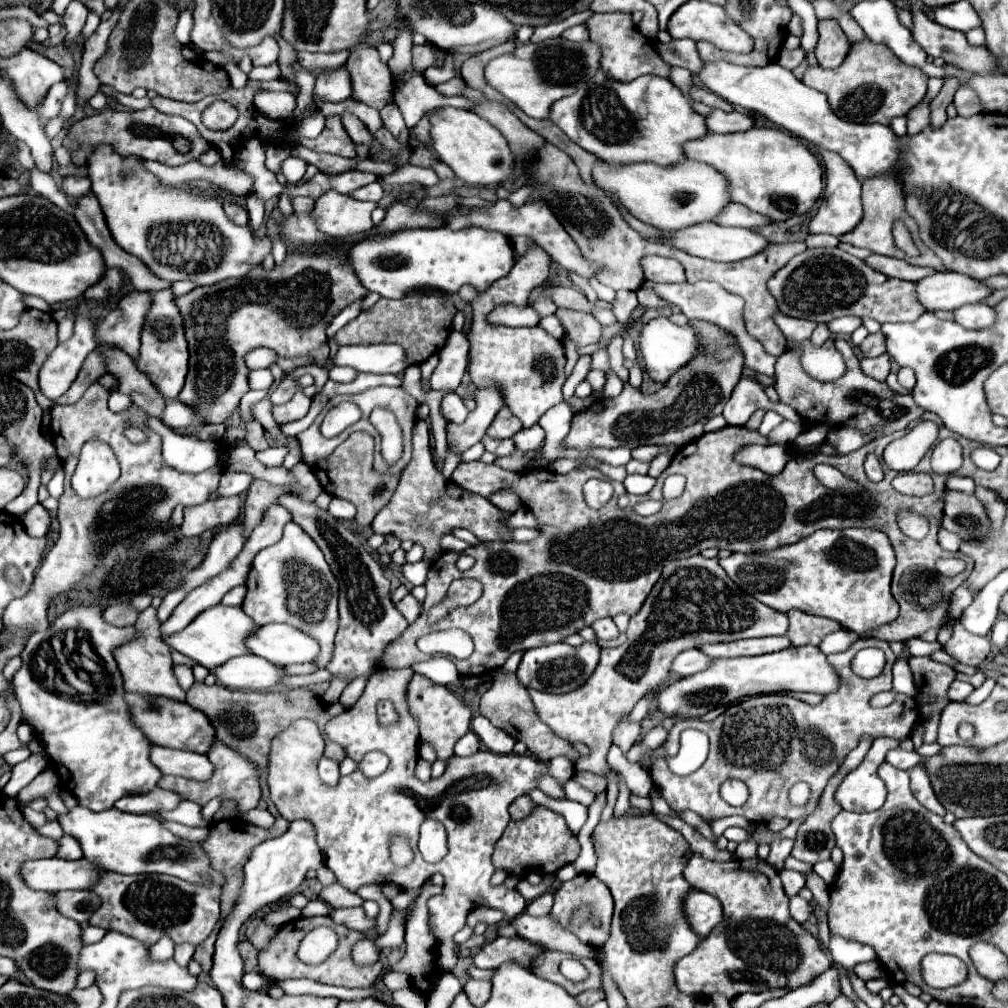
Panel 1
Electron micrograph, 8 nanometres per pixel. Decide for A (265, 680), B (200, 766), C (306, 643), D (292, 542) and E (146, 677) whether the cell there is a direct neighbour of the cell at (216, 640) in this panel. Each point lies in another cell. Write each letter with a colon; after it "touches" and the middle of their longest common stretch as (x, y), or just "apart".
A: touches (229, 659)
B: apart
C: touches (245, 638)
D: touches (248, 616)
E: touches (166, 643)

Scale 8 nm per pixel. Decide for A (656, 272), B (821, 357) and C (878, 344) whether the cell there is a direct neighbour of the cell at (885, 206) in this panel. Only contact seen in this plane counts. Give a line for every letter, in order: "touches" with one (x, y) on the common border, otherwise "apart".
A: apart
B: apart
C: apart

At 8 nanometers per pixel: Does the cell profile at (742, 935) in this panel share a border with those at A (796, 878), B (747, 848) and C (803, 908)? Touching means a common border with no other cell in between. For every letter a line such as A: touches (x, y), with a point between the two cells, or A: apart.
A: touches (782, 885)
B: touches (745, 858)
C: touches (791, 915)

